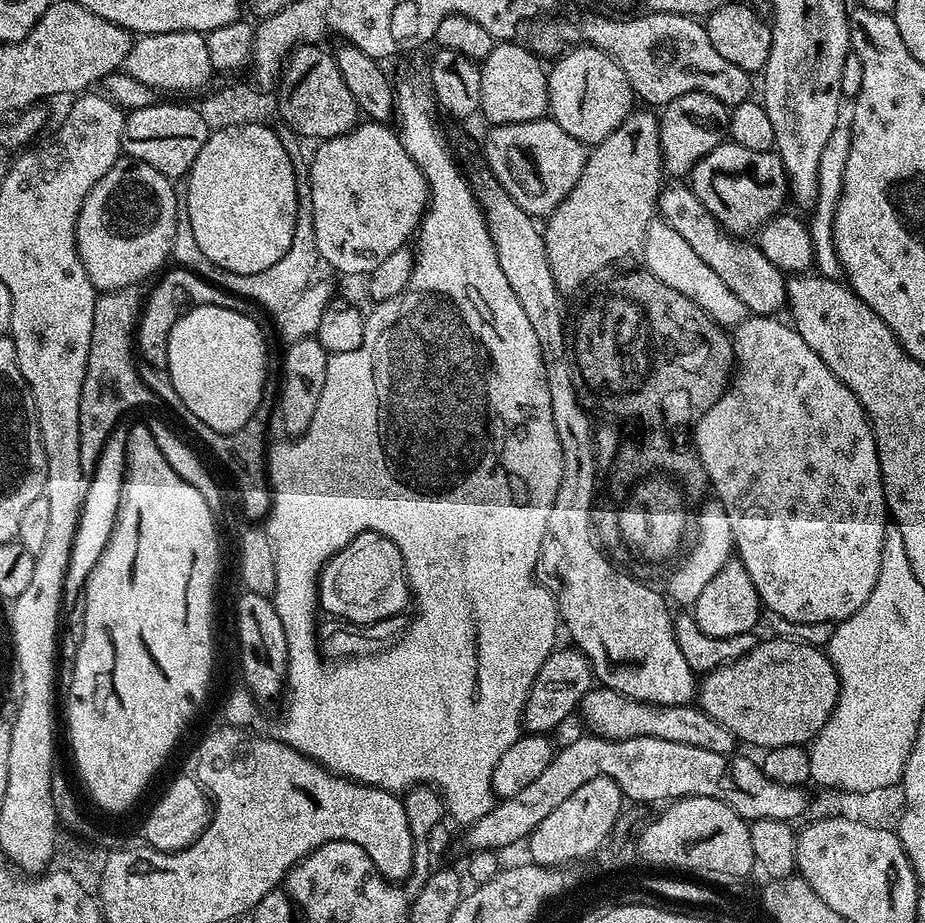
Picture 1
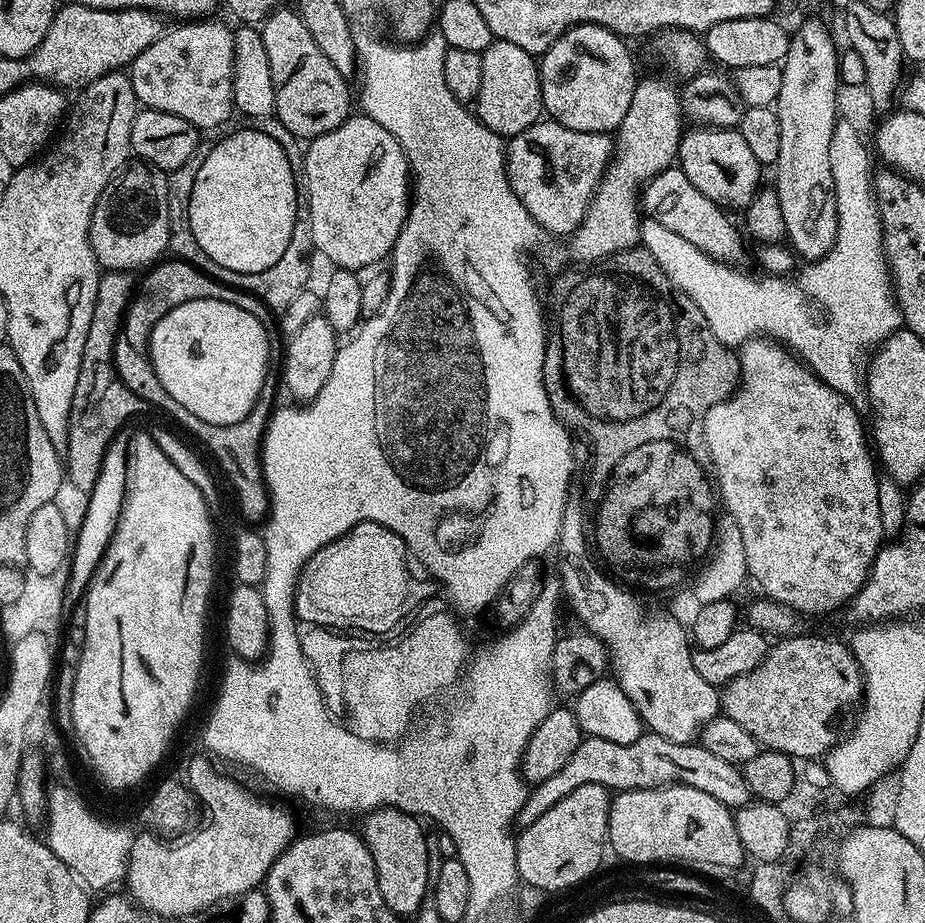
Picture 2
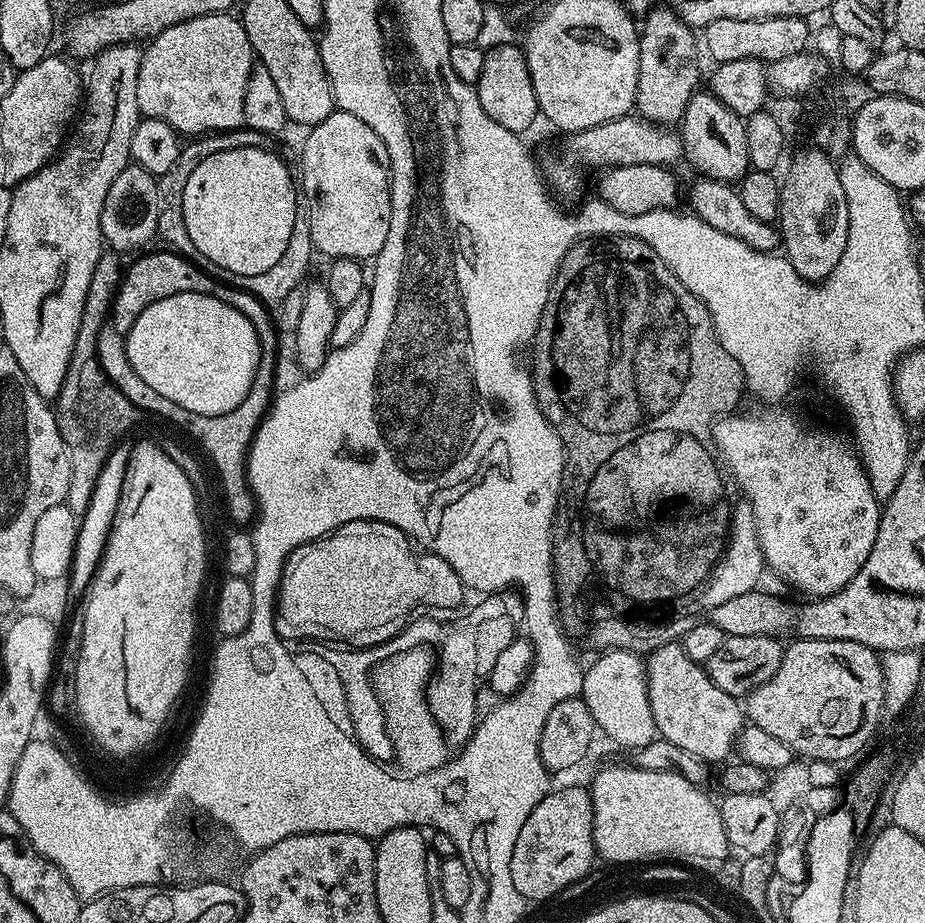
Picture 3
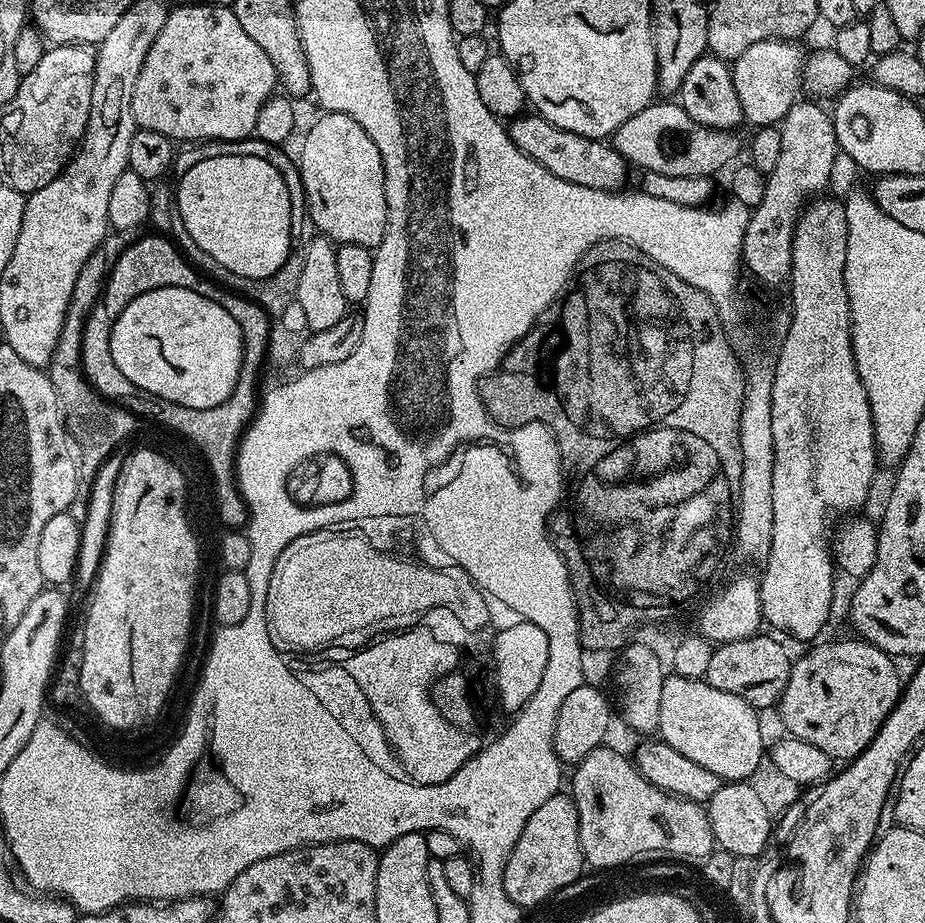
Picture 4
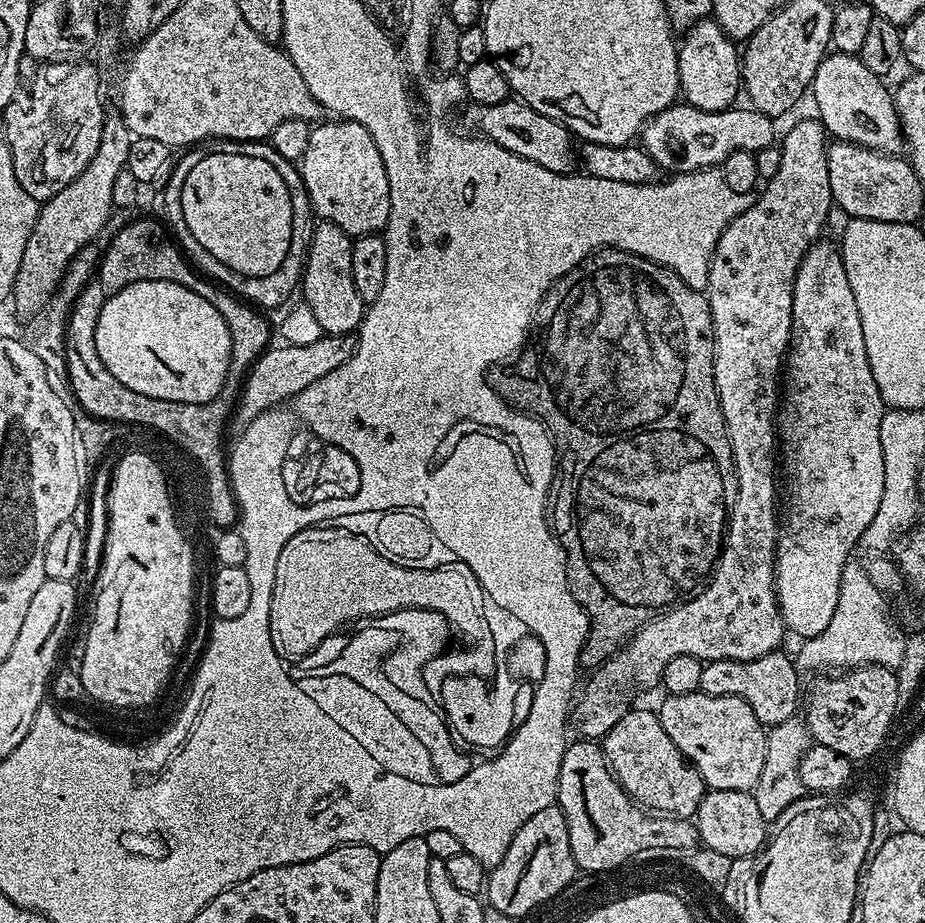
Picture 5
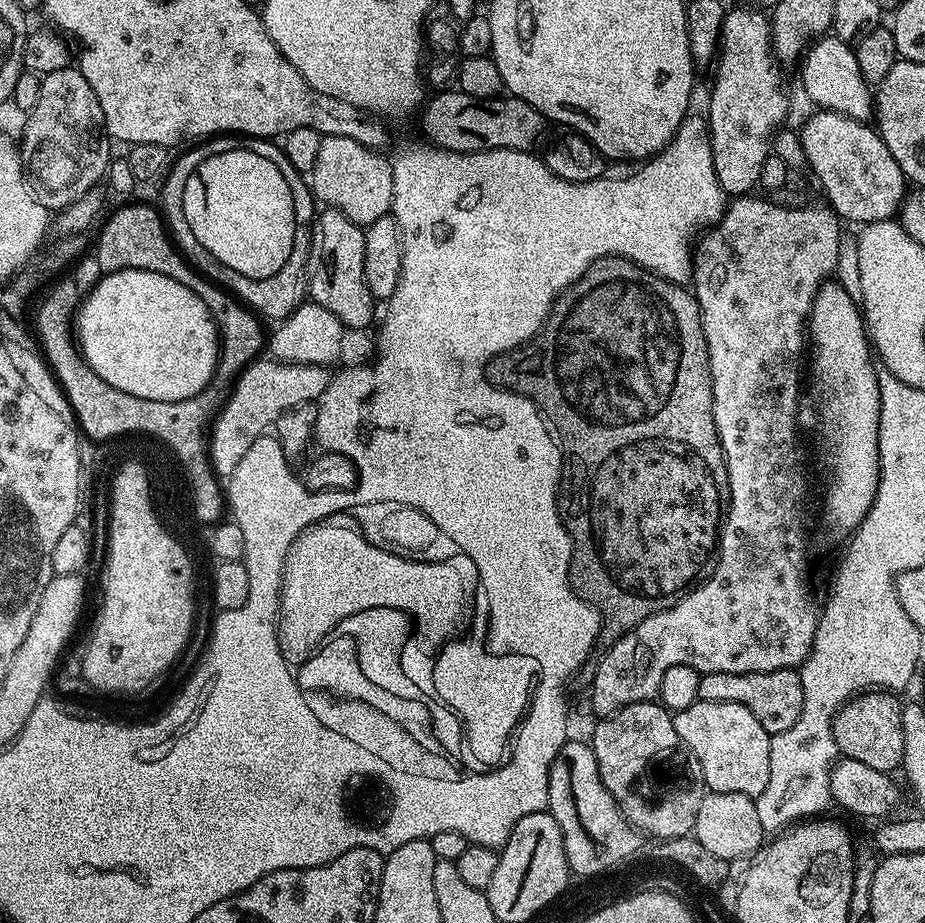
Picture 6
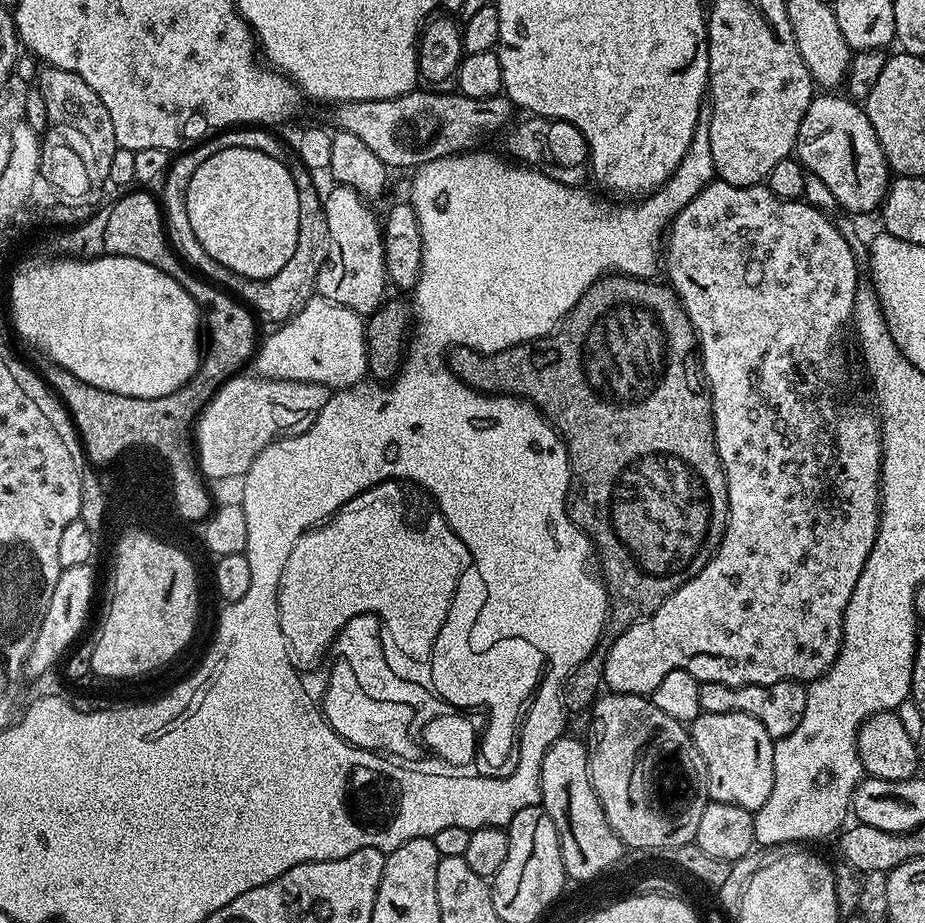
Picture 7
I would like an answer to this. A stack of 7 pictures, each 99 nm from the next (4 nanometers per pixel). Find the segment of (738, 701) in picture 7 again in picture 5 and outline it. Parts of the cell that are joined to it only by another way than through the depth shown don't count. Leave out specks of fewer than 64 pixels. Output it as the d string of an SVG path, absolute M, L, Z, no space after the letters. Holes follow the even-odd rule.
M777 650L770 654L762 654L762 658L754 658L753 660L707 661L702 670L700 691L710 694L711 696L733 696L734 698L742 698L742 702L746 702L750 706L750 710L754 710L754 714L760 719L761 724L771 726L791 720L797 715L798 709L802 704L800 679L802 679L802 676L797 669L795 659L793 659L791 655L787 656L784 650Z

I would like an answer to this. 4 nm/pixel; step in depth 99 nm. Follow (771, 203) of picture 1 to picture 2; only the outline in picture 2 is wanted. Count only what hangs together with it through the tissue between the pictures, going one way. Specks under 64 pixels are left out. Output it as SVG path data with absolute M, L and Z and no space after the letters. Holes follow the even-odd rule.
M696 126L693 132L685 131L680 138L678 167L706 194L725 210L743 210L756 197L761 187L760 172L762 166L754 158L753 152L746 146L746 141L736 128L713 128Z

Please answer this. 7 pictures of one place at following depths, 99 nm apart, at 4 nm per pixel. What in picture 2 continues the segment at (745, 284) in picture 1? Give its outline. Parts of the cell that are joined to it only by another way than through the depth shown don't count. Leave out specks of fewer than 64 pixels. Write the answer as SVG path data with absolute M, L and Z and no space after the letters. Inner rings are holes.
M678 166L662 170L653 180L643 185L639 201L647 219L666 226L666 230L674 230L674 234L686 238L686 242L694 242L694 246L698 246L698 250L702 250L710 258L731 265L743 258L745 237L741 229L736 229L728 221L729 213L706 198L706 194L702 194L702 190L698 190L698 186L694 186L694 182L690 182L690 178L686 178L686 174Z

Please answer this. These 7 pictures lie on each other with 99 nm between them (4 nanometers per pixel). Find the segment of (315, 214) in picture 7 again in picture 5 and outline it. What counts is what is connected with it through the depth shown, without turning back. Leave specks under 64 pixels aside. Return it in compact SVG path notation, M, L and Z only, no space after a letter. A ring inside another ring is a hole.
M302 176L298 177L298 180L286 180L282 178L282 182L286 185L287 193L290 194L291 200L291 236L290 236L290 247L287 250L286 258L282 260L282 264L278 266L277 270L274 270L271 274L250 276L246 274L239 274L238 271L230 269L230 266L226 266L225 263L215 263L214 269L210 276L213 281L216 281L219 285L228 288L235 295L239 296L242 300L252 303L255 307L262 310L268 310L264 308L272 308L272 310L279 309L286 300L291 299L296 291L299 289L303 279L304 262L308 253L308 244L312 240L313 230L316 225L316 215L312 210L312 203L309 198L309 191L306 190L305 180Z

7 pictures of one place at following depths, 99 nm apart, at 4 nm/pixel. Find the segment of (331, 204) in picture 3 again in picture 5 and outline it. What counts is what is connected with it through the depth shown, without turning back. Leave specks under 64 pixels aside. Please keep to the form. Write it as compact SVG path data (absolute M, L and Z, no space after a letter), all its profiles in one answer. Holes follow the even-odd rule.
M343 118L329 119L329 124L320 122L312 128L310 142L306 142L306 154L299 161L298 167L309 191L312 210L320 220L334 222L334 226L342 226L349 236L370 236L379 233L388 223L390 214L390 182L386 178L386 166L382 162L382 154L378 154L378 146L374 138L357 120Z

